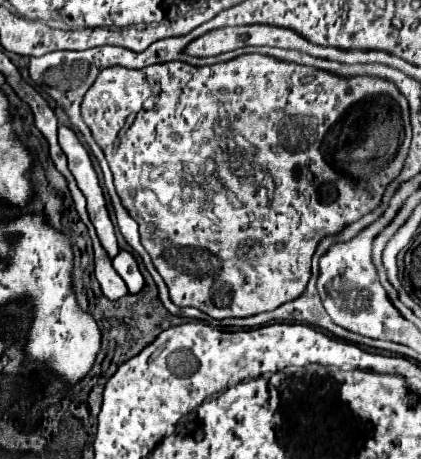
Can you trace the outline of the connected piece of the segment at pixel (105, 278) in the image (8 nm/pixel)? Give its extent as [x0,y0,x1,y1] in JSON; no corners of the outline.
[96,263,128,301]

